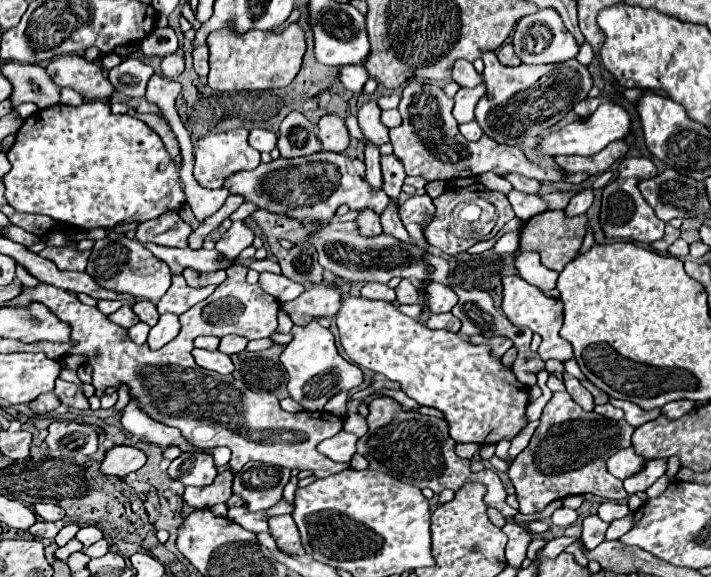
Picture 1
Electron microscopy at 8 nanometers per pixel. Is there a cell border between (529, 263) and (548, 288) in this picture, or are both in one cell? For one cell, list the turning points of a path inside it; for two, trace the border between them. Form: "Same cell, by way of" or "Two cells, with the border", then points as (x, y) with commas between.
Same cell, by way of (537, 276)

